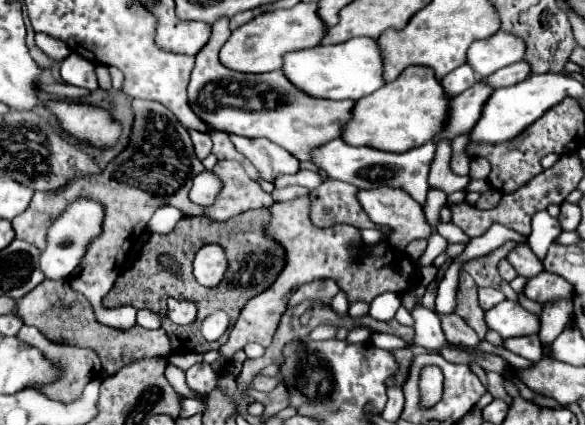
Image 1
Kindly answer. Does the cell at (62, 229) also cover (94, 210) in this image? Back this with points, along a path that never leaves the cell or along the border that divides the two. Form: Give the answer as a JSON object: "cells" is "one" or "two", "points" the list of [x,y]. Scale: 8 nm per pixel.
{"cells":"one","points":[[76,213]]}

